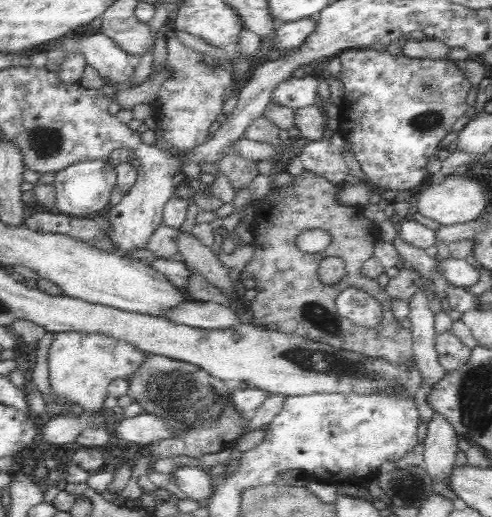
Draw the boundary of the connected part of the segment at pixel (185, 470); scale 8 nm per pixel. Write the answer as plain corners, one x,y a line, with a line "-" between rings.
181,467
176,470
176,483
184,498
197,501
209,500
212,496
212,479
199,467

